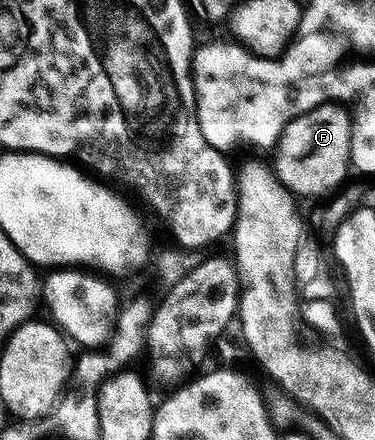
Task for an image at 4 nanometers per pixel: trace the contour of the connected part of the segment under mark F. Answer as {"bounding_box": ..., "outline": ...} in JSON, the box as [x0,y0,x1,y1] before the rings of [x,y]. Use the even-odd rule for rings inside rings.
{"bounding_box":[272,101,355,198],"outline":[[[337,101],[323,102],[321,106],[312,108],[307,114],[301,114],[299,118],[293,118],[286,123],[285,132],[279,138],[276,153],[273,155],[275,158],[274,162],[272,161],[272,169],[291,194],[295,196],[303,194],[306,198],[312,197],[313,194],[329,195],[347,181],[346,173],[350,170],[350,146],[355,145],[354,123],[351,111],[349,113],[342,106],[345,105]]]}

